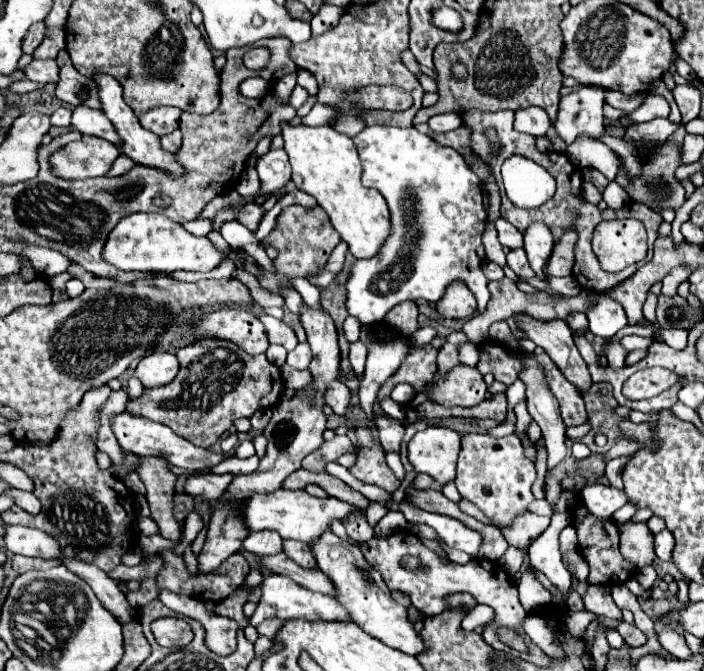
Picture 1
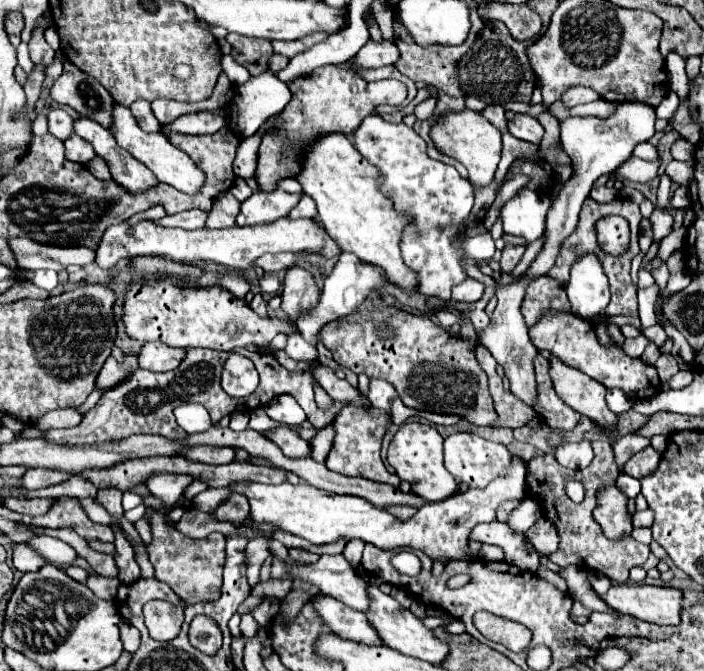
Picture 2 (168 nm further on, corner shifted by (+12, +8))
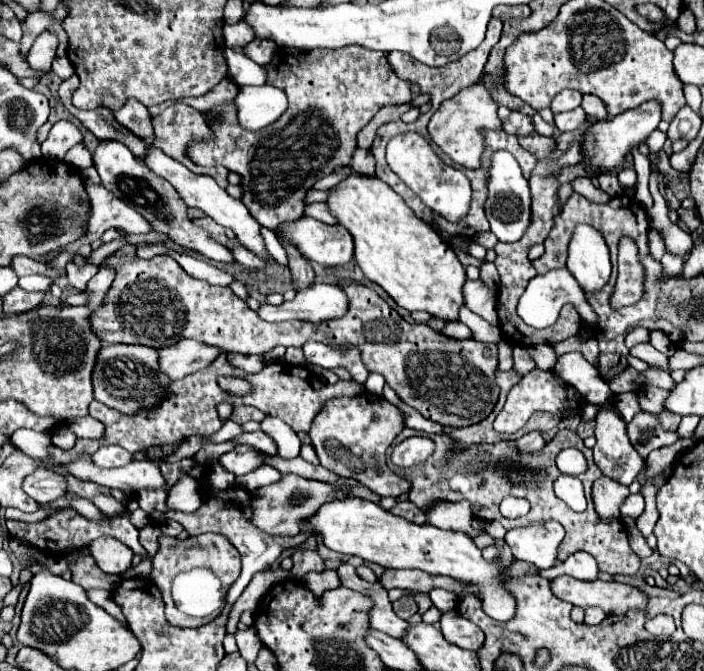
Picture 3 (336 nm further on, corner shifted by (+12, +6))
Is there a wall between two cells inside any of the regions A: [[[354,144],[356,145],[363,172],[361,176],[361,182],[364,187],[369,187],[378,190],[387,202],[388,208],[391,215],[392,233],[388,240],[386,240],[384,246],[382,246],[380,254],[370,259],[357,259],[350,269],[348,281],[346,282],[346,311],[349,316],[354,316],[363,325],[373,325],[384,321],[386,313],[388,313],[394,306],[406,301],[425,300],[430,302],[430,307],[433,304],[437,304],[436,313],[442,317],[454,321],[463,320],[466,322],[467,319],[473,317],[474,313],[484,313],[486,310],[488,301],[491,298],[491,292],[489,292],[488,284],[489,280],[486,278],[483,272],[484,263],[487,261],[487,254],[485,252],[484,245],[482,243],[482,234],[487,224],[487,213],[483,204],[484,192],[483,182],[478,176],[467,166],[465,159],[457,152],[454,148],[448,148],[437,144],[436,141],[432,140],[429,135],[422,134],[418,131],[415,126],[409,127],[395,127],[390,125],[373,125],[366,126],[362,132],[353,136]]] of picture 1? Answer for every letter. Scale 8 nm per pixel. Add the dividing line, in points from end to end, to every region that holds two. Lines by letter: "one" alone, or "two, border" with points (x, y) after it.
A: two, border (437, 303), (445, 290), (454, 281), (461, 281), (475, 298), (477, 310)

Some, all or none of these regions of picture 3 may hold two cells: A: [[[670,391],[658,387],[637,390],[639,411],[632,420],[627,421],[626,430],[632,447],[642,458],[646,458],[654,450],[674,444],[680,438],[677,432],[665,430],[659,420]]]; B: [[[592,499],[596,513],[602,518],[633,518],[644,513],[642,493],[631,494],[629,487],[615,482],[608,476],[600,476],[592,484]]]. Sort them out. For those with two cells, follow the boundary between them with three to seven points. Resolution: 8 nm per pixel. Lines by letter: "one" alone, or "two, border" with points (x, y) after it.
A: one
B: two, border (630, 492), (620, 504), (620, 516)

